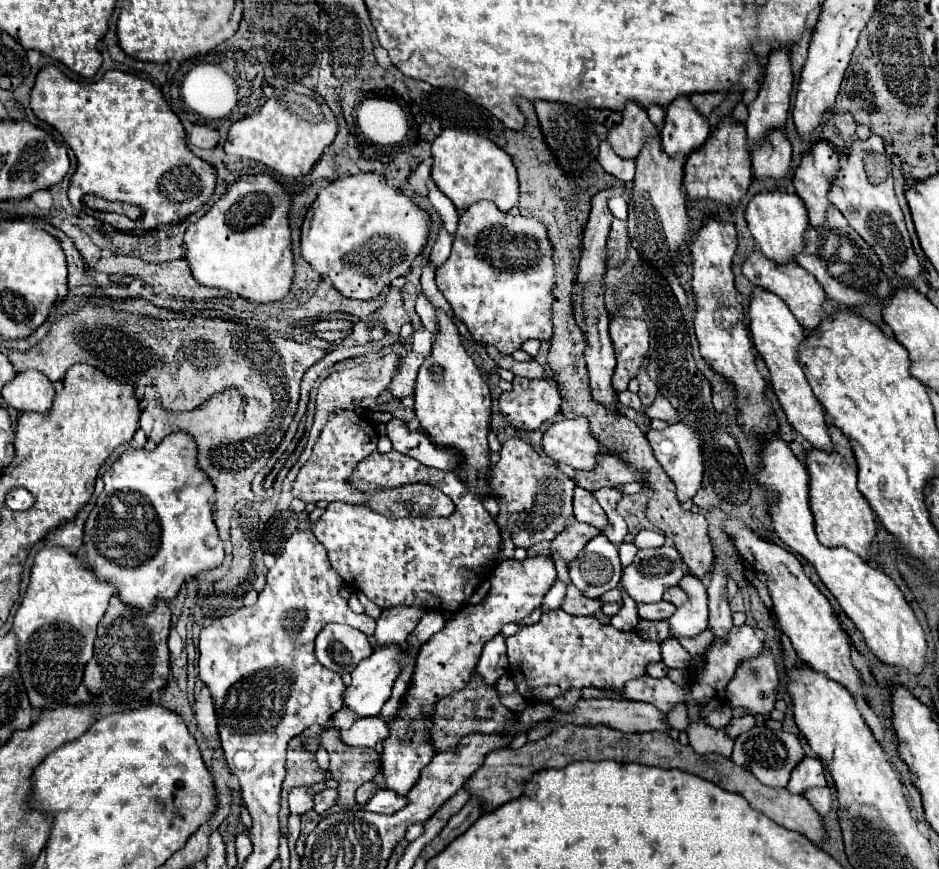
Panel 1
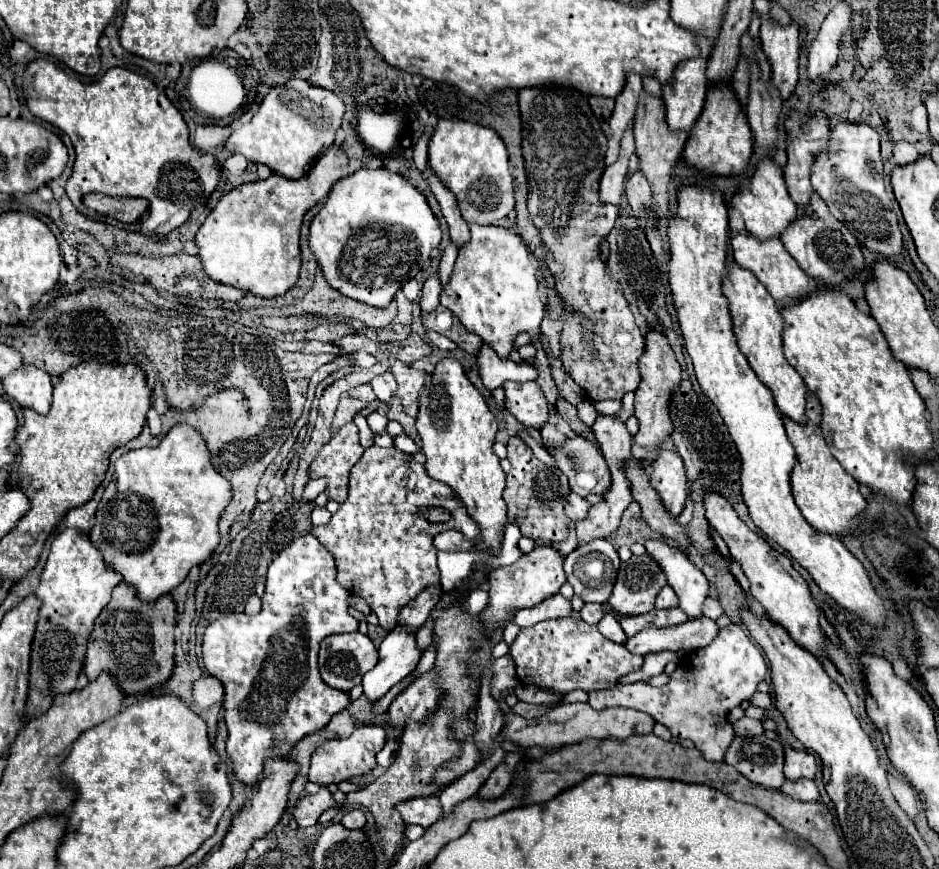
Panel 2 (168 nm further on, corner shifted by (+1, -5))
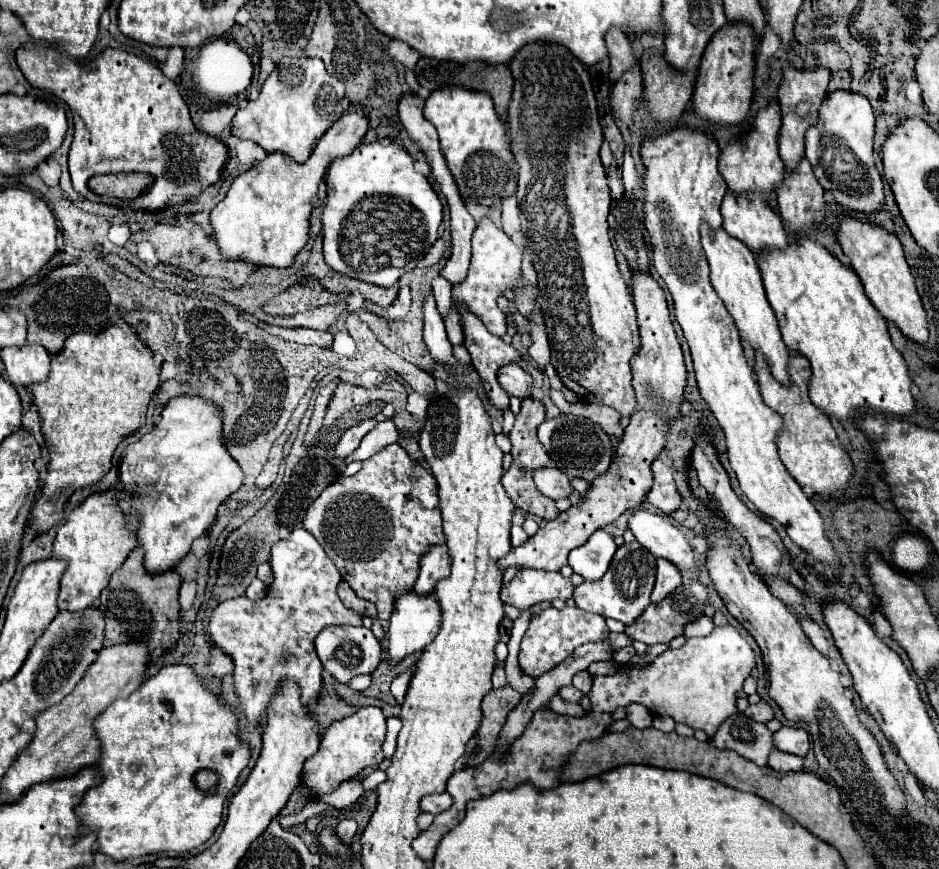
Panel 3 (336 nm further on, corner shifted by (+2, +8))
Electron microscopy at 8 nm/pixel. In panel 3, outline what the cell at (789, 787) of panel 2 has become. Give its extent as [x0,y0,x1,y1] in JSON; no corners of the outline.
[767,749,803,773]

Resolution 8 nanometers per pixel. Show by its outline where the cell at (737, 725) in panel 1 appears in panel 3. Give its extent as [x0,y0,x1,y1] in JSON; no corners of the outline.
[745,701,773,723]

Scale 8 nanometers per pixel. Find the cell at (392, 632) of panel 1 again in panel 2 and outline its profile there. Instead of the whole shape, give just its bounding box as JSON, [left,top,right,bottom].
[396,586,442,632]

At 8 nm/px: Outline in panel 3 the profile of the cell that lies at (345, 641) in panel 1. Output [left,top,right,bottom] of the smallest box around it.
[315,625,383,683]

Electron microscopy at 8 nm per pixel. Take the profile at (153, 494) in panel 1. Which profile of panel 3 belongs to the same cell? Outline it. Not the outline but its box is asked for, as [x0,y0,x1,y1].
[115,397,243,573]

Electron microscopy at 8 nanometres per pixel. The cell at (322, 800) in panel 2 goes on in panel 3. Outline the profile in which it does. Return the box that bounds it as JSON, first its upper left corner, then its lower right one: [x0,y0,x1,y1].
[315,775,365,809]

